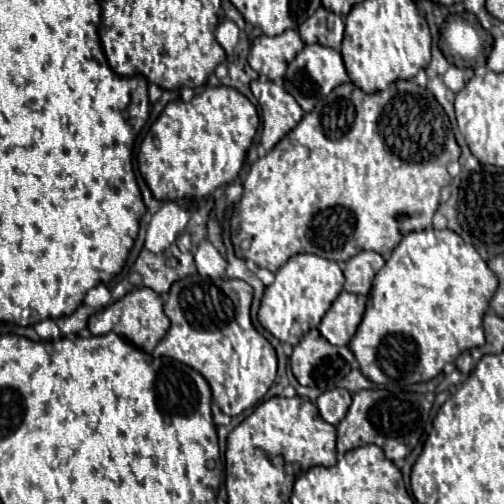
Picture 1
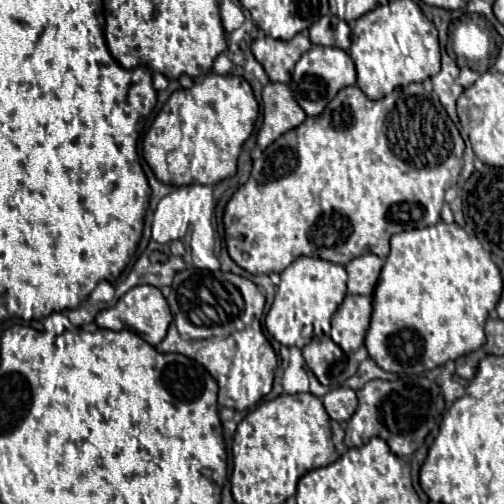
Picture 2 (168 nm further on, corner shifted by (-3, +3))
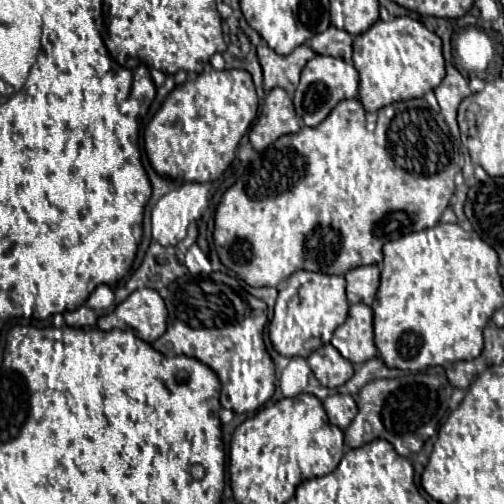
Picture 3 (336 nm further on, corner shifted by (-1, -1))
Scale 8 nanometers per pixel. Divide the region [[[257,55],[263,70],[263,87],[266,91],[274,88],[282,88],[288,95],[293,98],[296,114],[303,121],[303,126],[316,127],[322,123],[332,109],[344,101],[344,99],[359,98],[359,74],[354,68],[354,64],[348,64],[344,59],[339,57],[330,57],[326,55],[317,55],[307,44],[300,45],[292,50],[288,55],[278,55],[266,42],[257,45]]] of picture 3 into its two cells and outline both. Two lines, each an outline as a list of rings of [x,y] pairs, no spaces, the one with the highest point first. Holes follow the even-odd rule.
[[[266,42],[257,45],[257,55],[263,70],[266,91],[282,88],[291,97],[296,92],[301,71],[317,53],[307,44],[300,45],[288,55],[278,55]]]
[[[316,55],[301,71],[299,85],[292,98],[296,114],[303,121],[303,126],[316,127],[328,117],[340,101],[359,98],[358,71],[354,68],[354,64],[348,64],[342,58]]]

